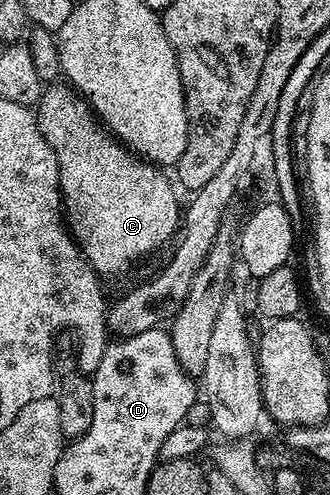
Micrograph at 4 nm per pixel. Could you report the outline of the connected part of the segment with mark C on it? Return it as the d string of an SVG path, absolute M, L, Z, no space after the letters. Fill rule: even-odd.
M66 83L43 88L36 116L48 147L56 155L65 224L95 273L122 273L179 232L180 201L178 205L175 182L107 132L81 93Z

